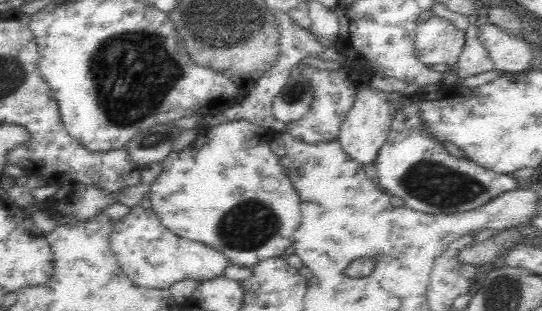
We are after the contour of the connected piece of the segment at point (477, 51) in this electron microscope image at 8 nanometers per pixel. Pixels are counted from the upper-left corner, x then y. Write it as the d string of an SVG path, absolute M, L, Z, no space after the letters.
M473 21L468 26L465 35L463 52L453 65L452 70L458 78L471 78L471 76L495 70L488 52L485 52L484 46L481 46L481 43L477 40L476 26L473 25Z

